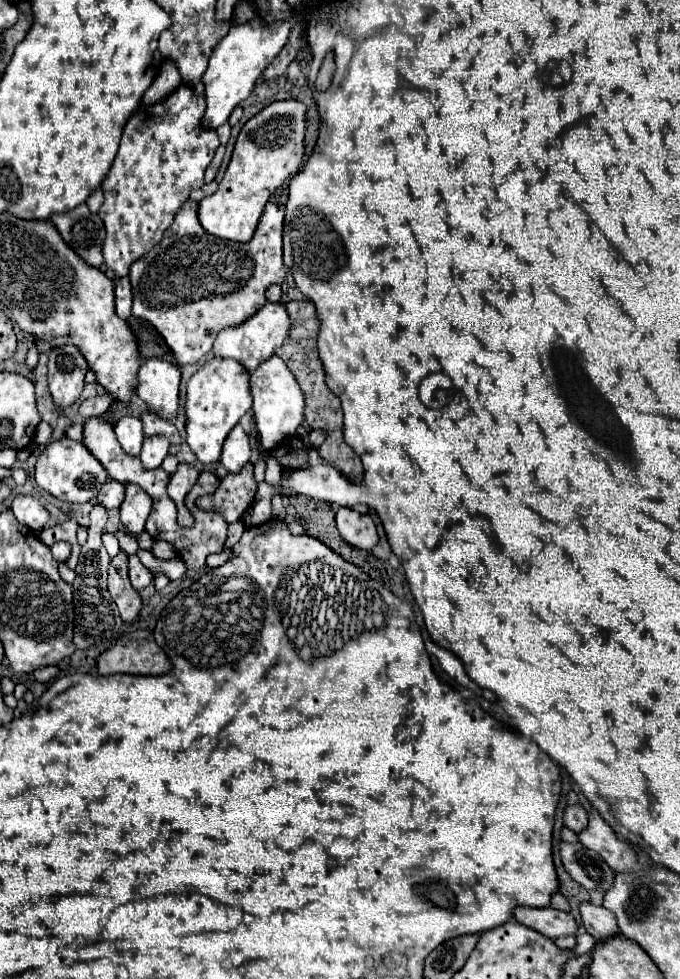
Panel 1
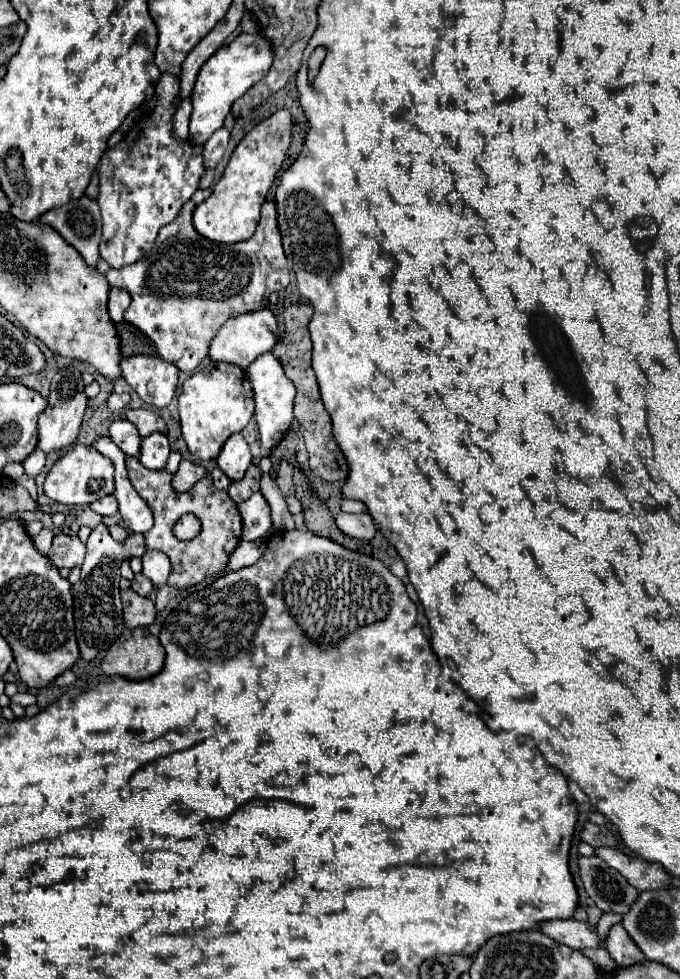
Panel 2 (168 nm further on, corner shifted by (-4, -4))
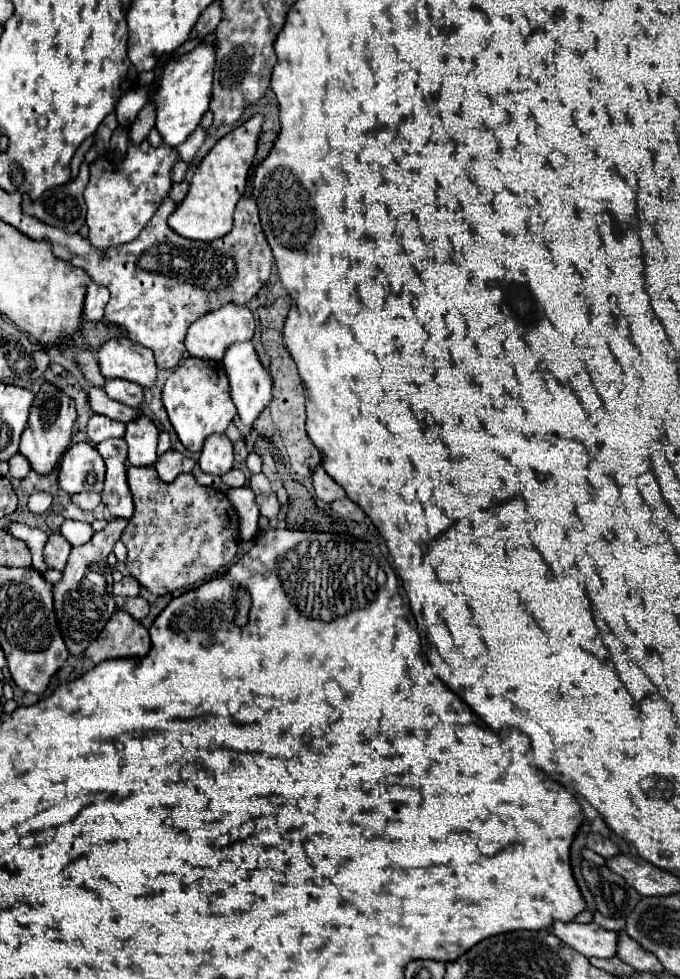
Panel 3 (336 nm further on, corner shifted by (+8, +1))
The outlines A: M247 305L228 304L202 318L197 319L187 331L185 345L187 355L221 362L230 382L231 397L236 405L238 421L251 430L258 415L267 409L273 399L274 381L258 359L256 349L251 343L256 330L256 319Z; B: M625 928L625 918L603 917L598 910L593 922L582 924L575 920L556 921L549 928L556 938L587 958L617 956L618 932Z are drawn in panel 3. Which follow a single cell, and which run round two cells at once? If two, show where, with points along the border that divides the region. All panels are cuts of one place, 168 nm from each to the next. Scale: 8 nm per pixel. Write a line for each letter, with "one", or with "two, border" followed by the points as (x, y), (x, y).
A: two, border (250, 341), (234, 342), (225, 351), (221, 362)
B: two, border (592, 922), (596, 922), (604, 928), (618, 931)

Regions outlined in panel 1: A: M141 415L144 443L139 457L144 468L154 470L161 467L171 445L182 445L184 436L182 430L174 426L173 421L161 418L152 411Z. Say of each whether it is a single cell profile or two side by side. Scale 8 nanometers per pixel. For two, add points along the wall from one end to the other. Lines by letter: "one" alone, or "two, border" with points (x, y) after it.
A: two, border (144, 437), (162, 435), (171, 444)

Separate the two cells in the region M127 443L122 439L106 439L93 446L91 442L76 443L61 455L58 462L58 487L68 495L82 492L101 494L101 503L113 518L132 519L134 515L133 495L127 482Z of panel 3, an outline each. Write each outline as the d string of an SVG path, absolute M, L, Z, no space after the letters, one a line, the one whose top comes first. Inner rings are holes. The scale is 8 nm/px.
M124 438L106 439L95 447L105 463L101 503L113 518L130 520L134 515L134 502L127 482L127 443Z
M78 442L67 448L57 468L58 487L68 495L103 491L105 463L91 442Z

